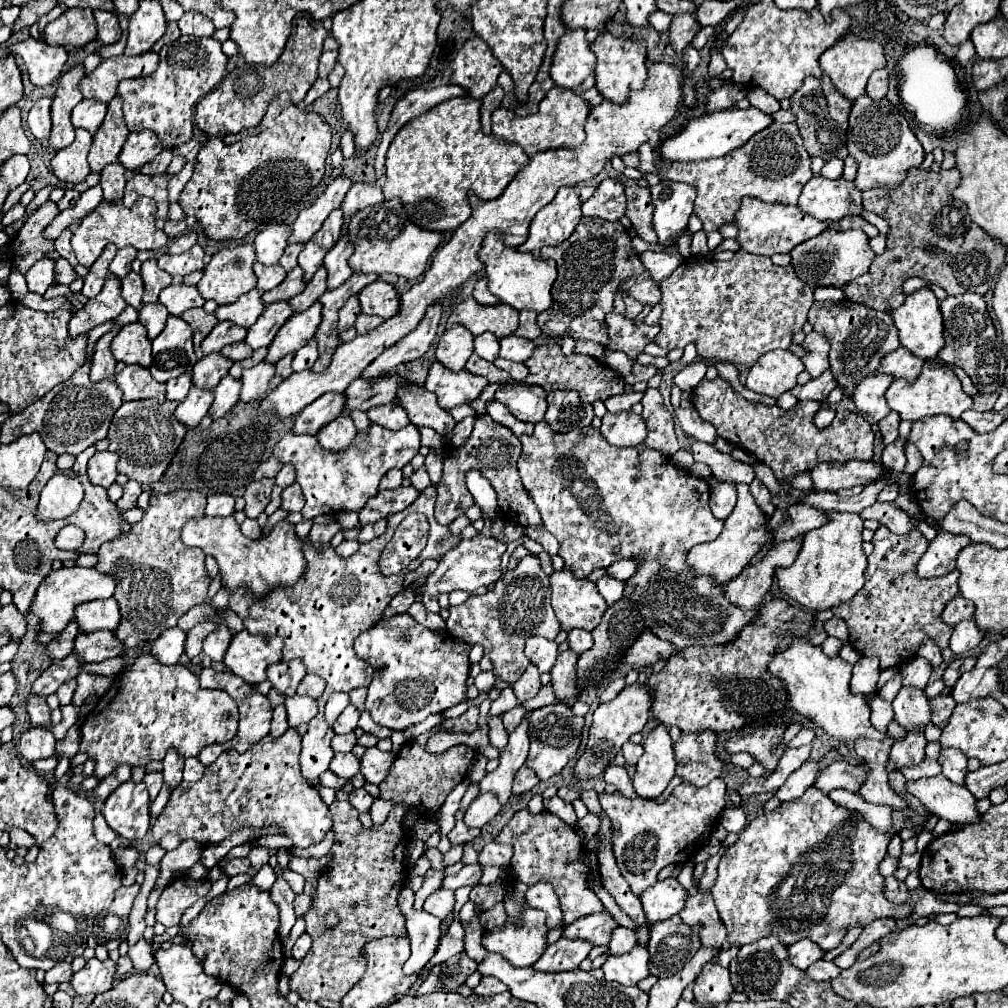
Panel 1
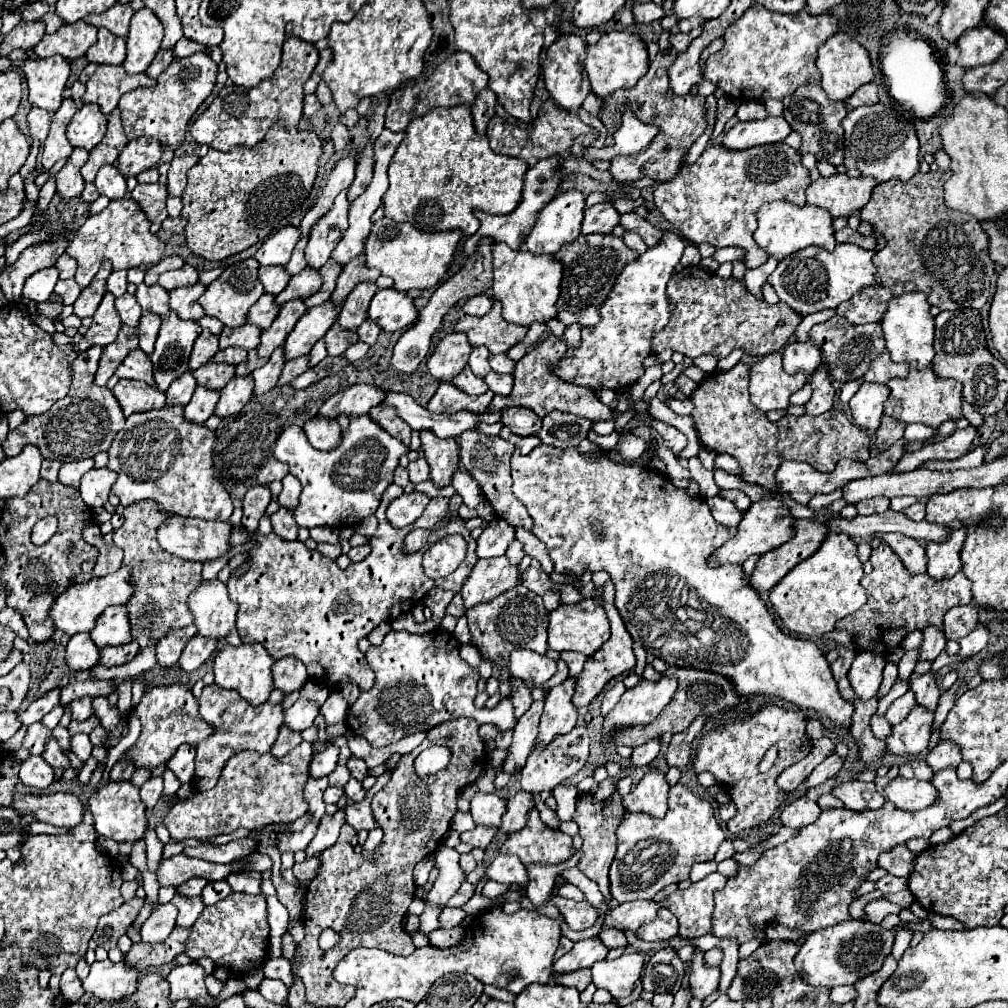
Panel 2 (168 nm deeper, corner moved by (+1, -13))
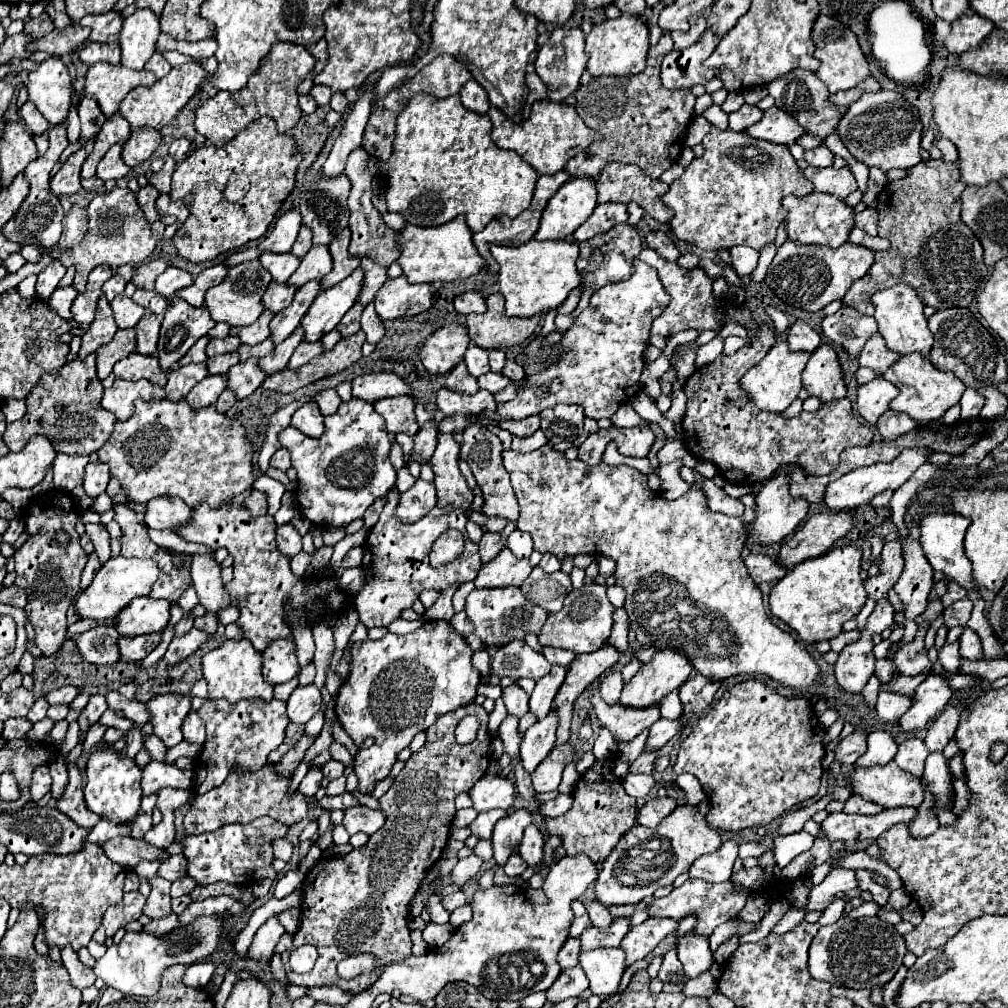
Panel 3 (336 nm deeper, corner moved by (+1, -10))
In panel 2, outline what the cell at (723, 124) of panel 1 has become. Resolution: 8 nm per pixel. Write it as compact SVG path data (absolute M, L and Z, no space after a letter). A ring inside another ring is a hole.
M780 116L766 120L752 120L752 122L738 122L732 130L722 134L722 146L730 150L746 150L760 144L782 142L792 132L790 124Z

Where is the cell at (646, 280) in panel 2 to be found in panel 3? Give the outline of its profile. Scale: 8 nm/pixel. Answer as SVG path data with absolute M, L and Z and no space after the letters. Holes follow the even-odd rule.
M634 259L634 273L626 281L610 283L590 297L590 305L580 313L574 325L566 331L552 331L544 339L532 339L524 353L528 355L526 383L518 389L516 399L498 403L496 411L484 415L454 415L436 423L440 433L462 433L470 423L484 419L524 419L538 415L558 403L576 403L584 407L586 417L612 417L620 403L632 399L640 391L640 373L644 367L642 353L648 345L652 321L668 307L666 293L658 273L648 263Z

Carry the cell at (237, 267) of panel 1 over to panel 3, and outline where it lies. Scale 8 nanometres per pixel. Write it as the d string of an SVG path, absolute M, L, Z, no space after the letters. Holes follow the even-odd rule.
M258 259L254 261L244 261L236 267L232 267L226 275L226 279L220 283L220 285L214 285L206 291L206 297L204 297L204 303L206 303L206 309L210 311L210 317L214 321L224 321L228 325L236 325L236 327L244 327L244 325L252 325L260 313L264 311L262 305L260 305L260 299L266 291L270 283L270 273L258 263Z

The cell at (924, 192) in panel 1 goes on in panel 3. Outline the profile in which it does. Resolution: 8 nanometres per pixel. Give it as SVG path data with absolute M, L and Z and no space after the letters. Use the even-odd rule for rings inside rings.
M944 161L918 163L906 171L906 177L890 181L878 195L876 211L878 235L892 245L876 253L872 271L850 287L842 305L854 307L862 315L874 315L872 295L896 283L906 283L934 309L968 307L980 293L988 269L978 237L960 219L960 193L964 187L964 183L958 183L956 163Z

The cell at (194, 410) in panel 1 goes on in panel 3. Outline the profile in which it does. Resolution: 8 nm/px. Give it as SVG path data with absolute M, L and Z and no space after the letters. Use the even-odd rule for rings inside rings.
M208 375L200 383L194 385L194 389L186 395L186 401L194 409L204 409L204 407L214 405L224 389L226 389L226 381L222 375L220 377Z

